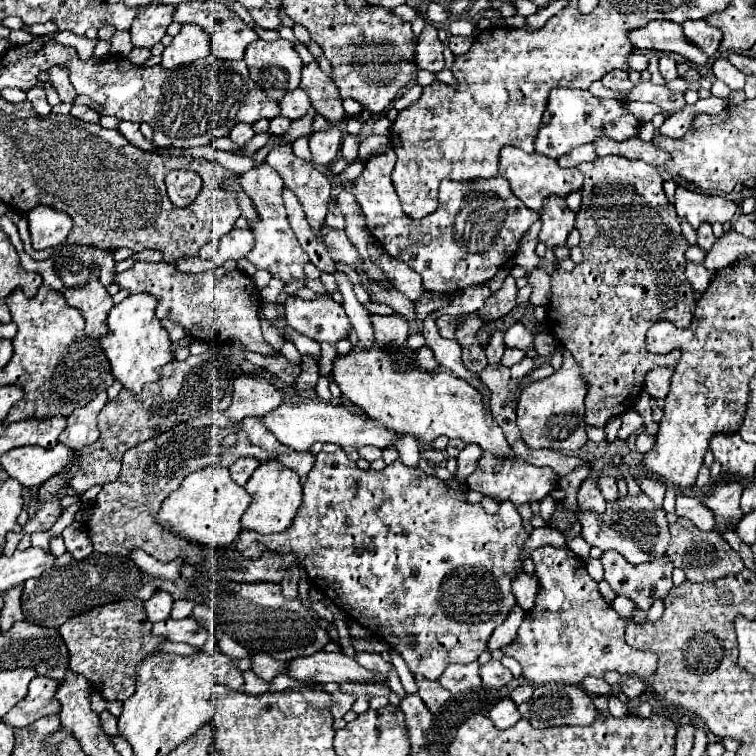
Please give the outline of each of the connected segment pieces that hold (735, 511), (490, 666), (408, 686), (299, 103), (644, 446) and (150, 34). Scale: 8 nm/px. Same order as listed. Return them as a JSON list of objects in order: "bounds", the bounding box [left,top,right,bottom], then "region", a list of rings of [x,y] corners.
[{"bounds":[702,482,742,530],"region":[[[722,482],[716,488],[712,488],[706,498],[702,500],[704,506],[708,506],[718,520],[718,528],[722,530],[726,522],[738,522],[742,518],[742,512],[738,508],[738,500],[742,494],[740,482]]]},{"bounds":[480,660,512,690],"region":[[[490,660],[480,668],[480,678],[482,678],[482,688],[484,690],[496,690],[506,686],[512,680],[512,672],[504,668],[500,662]]]},{"bounds":[388,647,418,694],"region":[[[388,647],[388,652],[392,657],[392,664],[400,678],[400,681],[407,694],[417,693],[418,687],[414,681],[414,676],[410,672],[402,657],[393,649]]]},{"bounds":[278,88,310,120],"region":[[[296,88],[294,92],[288,92],[282,100],[278,100],[278,108],[280,108],[280,116],[298,120],[310,110],[310,100],[308,100],[306,92]]]},{"bounds":[636,432,654,454],"region":[[[642,432],[642,434],[636,436],[636,452],[644,454],[644,452],[650,450],[652,446],[654,446],[654,436],[650,436],[650,434],[646,434],[646,432]]]},{"bounds":[130,4,172,48],"region":[[[148,4],[146,8],[138,8],[138,16],[130,28],[132,34],[132,44],[136,48],[152,48],[156,42],[160,42],[160,38],[166,34],[168,24],[172,22],[172,6],[166,4]]]}]

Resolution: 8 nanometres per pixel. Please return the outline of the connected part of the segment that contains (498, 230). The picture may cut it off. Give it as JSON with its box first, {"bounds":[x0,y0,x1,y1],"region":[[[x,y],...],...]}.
{"bounds":[352,150,540,294],"region":[[[394,150],[366,160],[362,174],[352,184],[372,236],[382,248],[406,262],[422,276],[428,292],[452,294],[474,284],[486,284],[500,266],[504,266],[518,250],[522,236],[540,218],[510,192],[510,184],[500,176],[478,180],[474,184],[454,184],[444,180],[440,184],[440,206],[422,220],[408,218],[392,188],[390,174],[396,162]]]}

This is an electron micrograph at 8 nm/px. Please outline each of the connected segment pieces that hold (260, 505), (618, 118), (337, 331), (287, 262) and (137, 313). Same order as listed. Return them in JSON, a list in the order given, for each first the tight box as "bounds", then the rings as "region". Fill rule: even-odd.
[{"bounds":[242,462,302,534],"region":[[[264,462],[256,468],[256,472],[246,482],[246,492],[252,496],[252,504],[242,514],[242,528],[254,530],[258,534],[274,534],[284,532],[290,528],[300,504],[302,504],[302,486],[300,478],[294,470],[278,464],[278,462]]]},{"bounds":[536,88,640,160],"region":[[[556,88],[550,92],[548,108],[544,112],[544,122],[536,136],[536,152],[558,160],[562,154],[570,152],[572,148],[582,146],[586,142],[594,142],[600,136],[622,142],[638,134],[640,134],[640,124],[636,116],[626,110],[624,102],[600,100],[600,98],[594,98],[588,90]]]},{"bounds":[284,296,352,344],"region":[[[288,296],[284,308],[288,326],[320,344],[336,344],[350,334],[352,324],[342,304],[334,302],[330,296],[320,296],[316,300]]]},{"bounds":[240,164,310,280],"region":[[[258,164],[252,170],[240,174],[240,184],[244,188],[244,192],[254,200],[254,206],[258,208],[258,228],[252,228],[254,236],[256,236],[256,246],[252,248],[252,252],[248,252],[248,260],[256,266],[256,268],[264,268],[268,270],[274,278],[280,280],[296,280],[296,278],[304,278],[304,264],[310,262],[310,258],[306,256],[306,252],[302,250],[302,246],[298,244],[288,218],[286,218],[286,210],[284,210],[284,202],[282,202],[282,194],[280,190],[284,188],[282,178],[278,176],[278,172],[274,172],[268,164]]]},{"bounds":[100,294,172,394],"region":[[[132,294],[132,296],[128,296],[126,300],[122,300],[120,304],[116,304],[110,310],[110,314],[108,314],[108,334],[100,338],[100,346],[104,348],[104,354],[110,362],[110,370],[114,374],[116,382],[120,382],[122,388],[130,390],[132,394],[138,394],[144,384],[158,380],[158,368],[172,360],[168,334],[160,326],[160,320],[154,316],[154,308],[156,308],[156,300],[150,294]]]}]

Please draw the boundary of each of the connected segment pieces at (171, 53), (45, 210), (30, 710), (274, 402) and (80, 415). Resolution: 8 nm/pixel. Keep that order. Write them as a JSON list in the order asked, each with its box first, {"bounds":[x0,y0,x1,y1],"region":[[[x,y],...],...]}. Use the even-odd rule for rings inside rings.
[{"bounds":[162,24,210,68],"region":[[[184,24],[162,54],[162,68],[174,68],[206,58],[210,54],[210,36],[198,24]]]},{"bounds":[28,206,72,250],"region":[[[36,206],[28,214],[28,228],[34,250],[58,248],[66,242],[72,230],[72,218],[48,206]]]},{"bounds":[2,676,60,728],"region":[[[36,676],[30,682],[28,694],[2,720],[14,728],[22,728],[22,726],[28,726],[28,724],[44,718],[44,716],[58,714],[60,702],[54,698],[58,684],[60,684],[58,680]]]},{"bounds":[224,376,282,422],"region":[[[238,376],[234,380],[232,404],[224,410],[224,414],[240,422],[246,416],[264,416],[282,404],[282,394],[274,384],[254,382],[248,376]]]},{"bounds":[58,392,106,450],"region":[[[100,392],[88,406],[76,408],[68,416],[68,424],[64,432],[58,436],[58,442],[72,448],[80,450],[84,446],[90,446],[98,440],[98,428],[96,428],[96,416],[106,404],[106,392]]]}]

